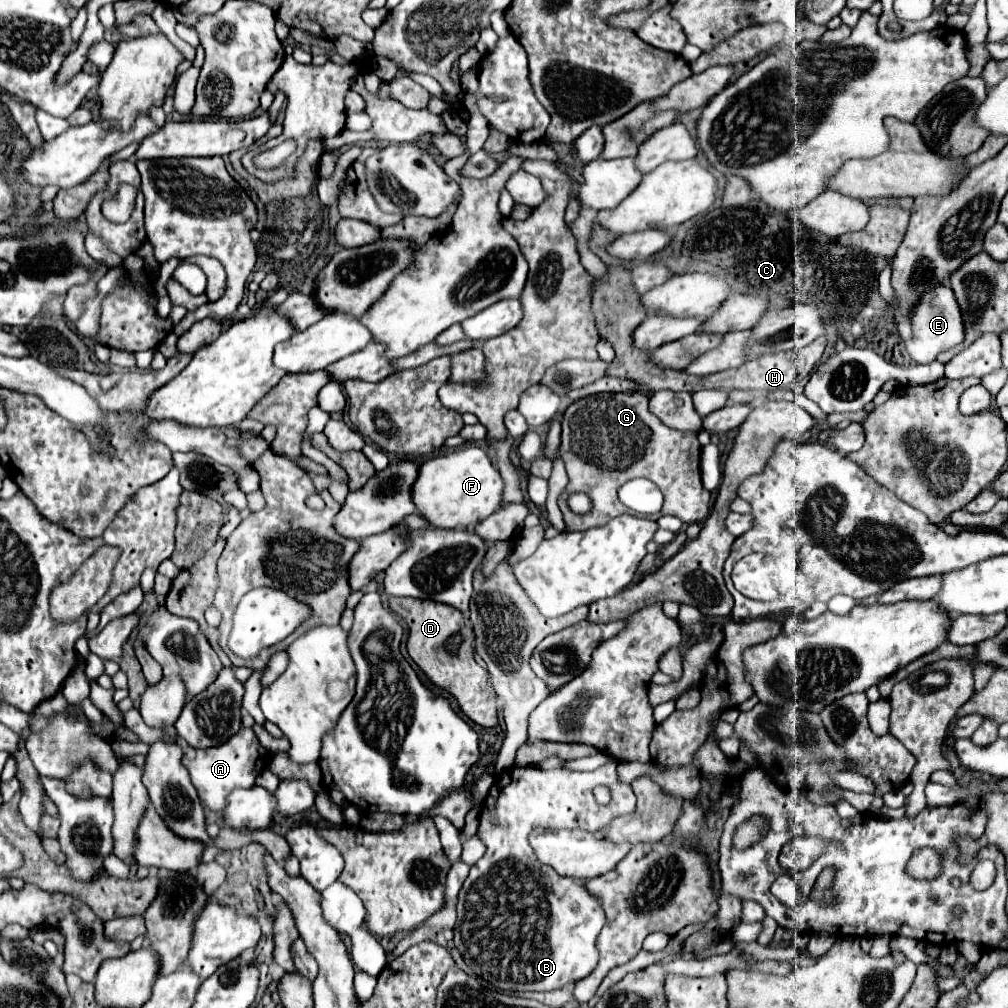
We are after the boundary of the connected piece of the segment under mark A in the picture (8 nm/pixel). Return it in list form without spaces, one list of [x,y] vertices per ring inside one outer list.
[[[241,729],[237,735],[233,735],[225,745],[217,745],[213,749],[193,749],[185,741],[177,739],[177,743],[183,747],[183,765],[187,767],[191,775],[191,783],[195,785],[199,799],[211,809],[211,811],[223,811],[227,795],[237,787],[253,787],[255,777],[259,773],[257,759],[259,759],[259,739],[253,733],[253,729]]]

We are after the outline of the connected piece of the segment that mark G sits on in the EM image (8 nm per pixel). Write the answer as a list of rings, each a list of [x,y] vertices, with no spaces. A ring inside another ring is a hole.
[[[599,393],[599,395],[589,395],[573,405],[567,407],[563,413],[561,421],[561,459],[565,463],[569,483],[565,491],[559,497],[559,507],[565,517],[565,523],[569,531],[585,531],[591,527],[605,525],[617,515],[623,515],[623,505],[617,497],[617,489],[635,477],[645,477],[651,479],[653,483],[659,485],[664,496],[661,509],[662,515],[675,515],[683,523],[701,523],[709,515],[709,505],[711,505],[711,493],[703,487],[701,483],[701,469],[699,469],[699,455],[701,455],[701,445],[697,441],[697,433],[679,433],[675,429],[665,427],[649,409],[647,409],[647,395],[643,393]],[[573,493],[585,493],[591,499],[591,511],[585,515],[577,515],[569,509],[567,501],[569,495]]]

